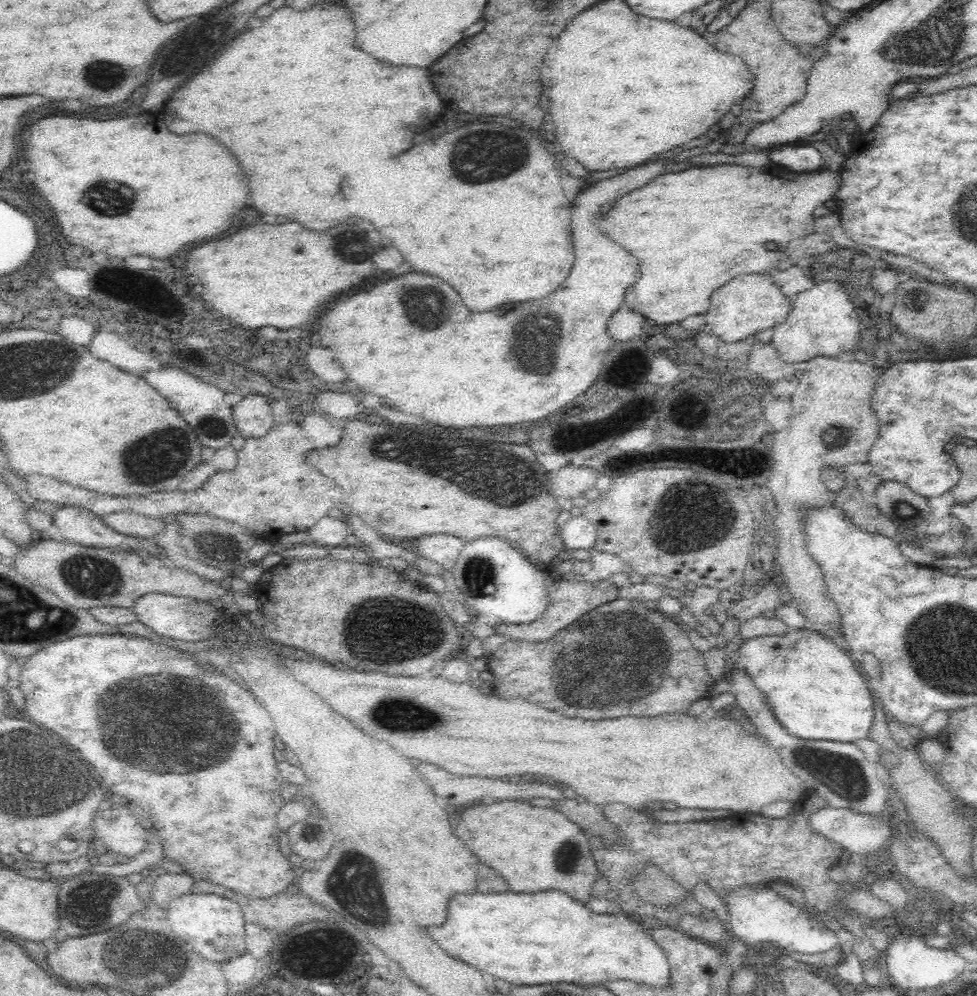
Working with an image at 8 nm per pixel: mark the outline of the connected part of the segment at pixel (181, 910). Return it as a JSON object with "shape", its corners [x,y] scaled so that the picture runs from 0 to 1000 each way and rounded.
{"shape":[[[188,898],[178,902],[172,912],[172,928],[182,934],[186,942],[209,962],[217,966],[229,966],[240,958],[250,958],[250,920],[242,906],[225,902],[221,898]]]}

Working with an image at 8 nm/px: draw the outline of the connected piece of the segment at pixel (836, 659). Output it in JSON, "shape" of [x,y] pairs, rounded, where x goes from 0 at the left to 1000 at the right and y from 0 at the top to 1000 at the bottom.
{"shape":[[[817,631],[805,637],[775,639],[763,643],[749,657],[752,668],[772,684],[788,705],[796,725],[815,741],[869,745],[886,741],[895,721],[892,691],[876,659],[869,658],[859,646],[832,631]]]}

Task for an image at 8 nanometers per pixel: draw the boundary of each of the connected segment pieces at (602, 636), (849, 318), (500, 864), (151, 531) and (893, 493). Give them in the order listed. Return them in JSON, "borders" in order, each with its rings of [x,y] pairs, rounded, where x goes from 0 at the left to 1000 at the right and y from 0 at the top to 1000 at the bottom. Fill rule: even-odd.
{"borders":[[[[631,600],[600,614],[558,644],[544,646],[518,643],[498,659],[498,673],[506,677],[506,693],[512,701],[536,701],[540,705],[547,705],[549,709],[569,713],[583,721],[616,723],[633,719],[651,719],[645,715],[673,719],[678,715],[710,709],[710,705],[714,705],[715,701],[724,701],[732,688],[731,681],[720,672],[720,658],[709,652],[702,636],[703,631],[686,623],[681,616],[667,608],[660,607],[651,600]]],[[[839,283],[829,291],[823,291],[811,303],[811,313],[800,325],[792,328],[790,344],[796,355],[807,363],[823,363],[833,357],[858,357],[860,353],[878,349],[879,315],[870,303],[866,291],[858,283]]],[[[532,803],[512,804],[502,809],[481,809],[473,815],[467,837],[485,860],[490,861],[493,867],[507,873],[514,884],[520,886],[524,896],[540,898],[551,894],[573,894],[588,904],[600,908],[606,902],[607,889],[616,880],[604,856],[601,834],[565,810],[544,809]]],[[[135,513],[110,516],[103,521],[111,530],[118,532],[120,536],[147,542],[157,541],[168,530],[166,521],[148,519]]],[[[915,482],[903,483],[897,490],[897,506],[917,527],[936,528],[953,518],[947,498]]]]}

